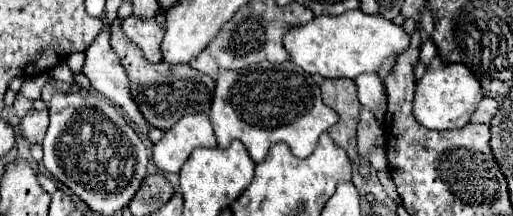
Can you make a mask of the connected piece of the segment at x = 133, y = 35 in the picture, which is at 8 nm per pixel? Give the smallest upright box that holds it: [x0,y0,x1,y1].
[122,16,166,62]

